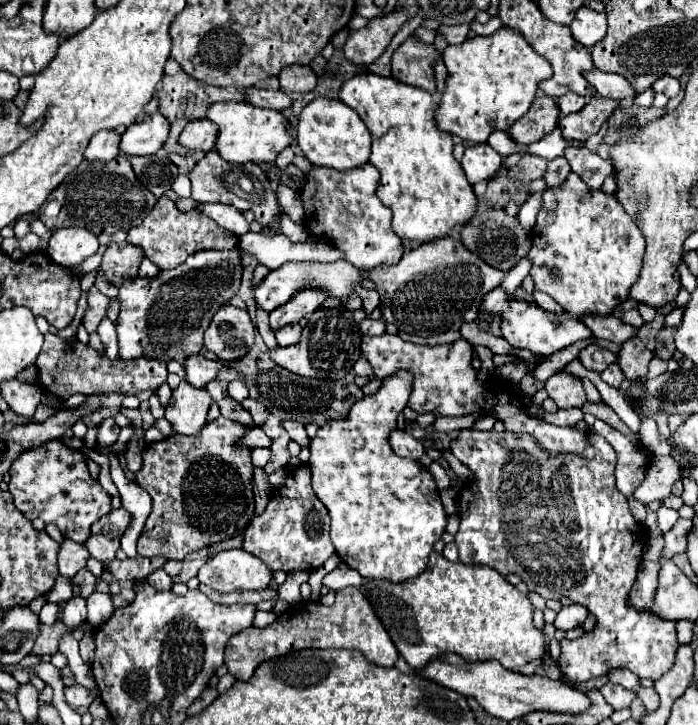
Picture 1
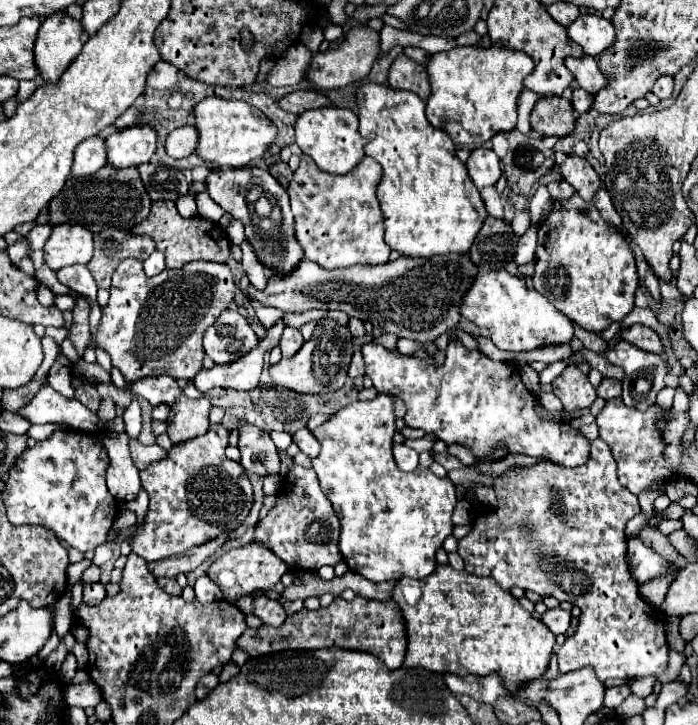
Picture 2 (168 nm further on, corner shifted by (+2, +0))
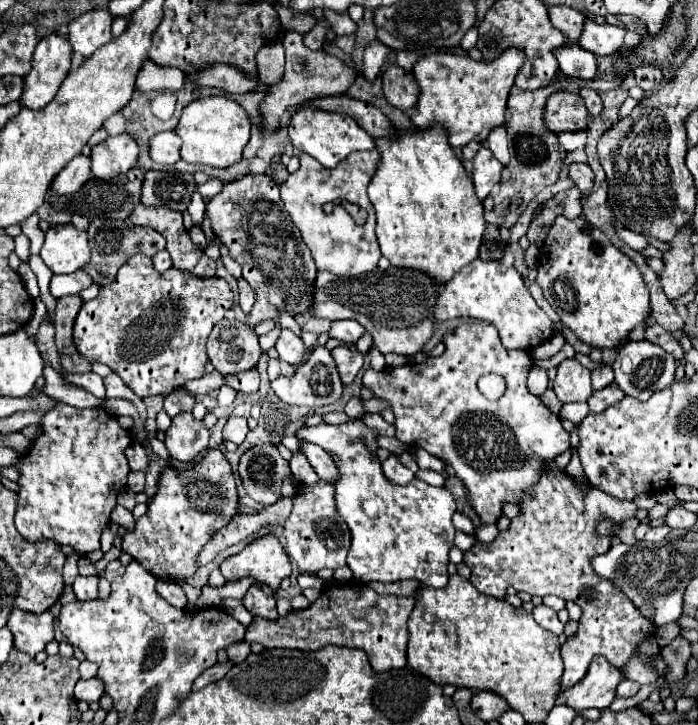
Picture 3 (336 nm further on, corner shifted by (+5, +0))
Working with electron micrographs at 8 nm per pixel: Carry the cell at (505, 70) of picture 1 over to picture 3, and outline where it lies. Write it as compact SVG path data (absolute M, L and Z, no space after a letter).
M517 48L505 50L505 54L493 62L475 62L453 54L419 58L413 68L413 76L419 84L419 100L411 122L419 128L433 128L439 124L449 134L449 144L453 148L463 148L473 140L483 142L493 128L505 124L507 96L523 62L525 54Z

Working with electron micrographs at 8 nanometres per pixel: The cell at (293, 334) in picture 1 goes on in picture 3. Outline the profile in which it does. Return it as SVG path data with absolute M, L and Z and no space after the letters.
M287 328L281 330L281 336L279 336L275 348L277 348L281 360L285 360L285 362L289 362L289 364L293 364L293 366L297 366L297 364L301 362L303 352L305 352L303 340L301 340L299 336L295 336L295 334L293 334L291 330L287 330Z

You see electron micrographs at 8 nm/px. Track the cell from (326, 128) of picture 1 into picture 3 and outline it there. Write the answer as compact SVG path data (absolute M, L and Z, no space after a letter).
M311 106L299 108L289 122L289 138L293 146L315 160L319 160L325 168L335 168L341 160L345 160L351 152L357 150L373 150L375 140L347 114L337 114L337 112L323 112Z

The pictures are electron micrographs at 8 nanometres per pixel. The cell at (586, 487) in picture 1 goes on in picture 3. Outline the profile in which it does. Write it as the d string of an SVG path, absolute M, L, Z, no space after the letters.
M545 474L533 490L529 490L521 508L523 514L513 518L509 530L501 532L495 542L477 542L465 552L463 562L471 568L471 584L481 594L493 598L503 598L505 590L513 586L517 592L527 592L531 596L555 594L581 606L583 616L579 620L579 630L561 646L561 658L565 662L563 690L583 680L595 656L605 656L613 666L623 668L655 628L619 588L595 574L591 558L611 548L611 536L601 538L595 534L597 520L611 518L619 524L633 518L637 506L633 502L619 502L597 488L581 492L567 474Z

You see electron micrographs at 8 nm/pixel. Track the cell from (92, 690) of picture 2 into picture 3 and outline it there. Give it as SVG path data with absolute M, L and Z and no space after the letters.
M89 678L89 680L79 680L75 684L75 698L85 700L85 702L99 702L103 696L103 682L99 678Z

